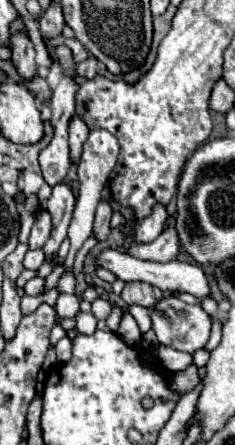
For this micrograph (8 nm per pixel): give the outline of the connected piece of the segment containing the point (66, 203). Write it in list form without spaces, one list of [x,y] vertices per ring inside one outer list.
[[[64,182],[56,184],[50,200],[46,202],[48,212],[52,212],[52,234],[50,234],[48,242],[44,244],[46,260],[50,260],[50,256],[54,252],[58,252],[60,242],[66,238],[66,230],[72,220],[74,206],[76,206],[76,194],[74,194],[72,186],[64,184]]]

